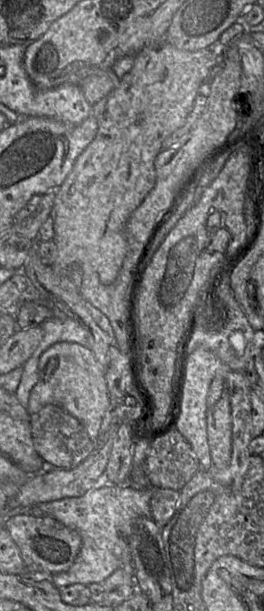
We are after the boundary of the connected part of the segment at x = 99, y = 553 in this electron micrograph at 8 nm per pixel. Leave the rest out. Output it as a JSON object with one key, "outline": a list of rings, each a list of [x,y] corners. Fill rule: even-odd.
{"outline":[[[104,479],[81,497],[65,497],[37,504],[44,515],[51,516],[77,531],[81,537],[80,550],[71,567],[50,575],[59,589],[72,584],[102,583],[122,565],[121,556],[127,538],[137,518],[151,516],[150,500],[156,488],[135,489],[129,485],[109,485]]]}

